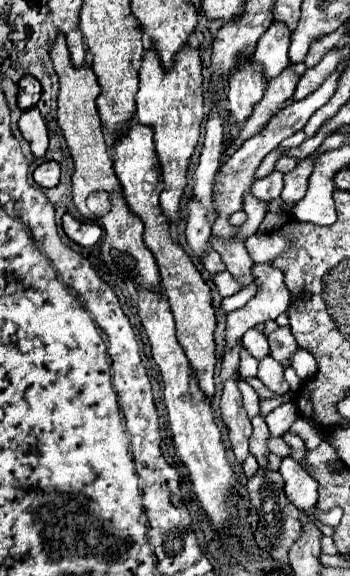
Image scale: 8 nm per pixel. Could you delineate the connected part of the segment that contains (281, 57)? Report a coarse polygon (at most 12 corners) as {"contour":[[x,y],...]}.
{"contour":[[273,20],[259,38],[253,60],[265,78],[289,64],[291,30]]}

